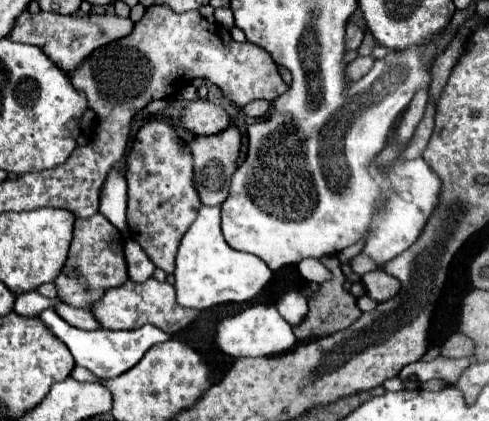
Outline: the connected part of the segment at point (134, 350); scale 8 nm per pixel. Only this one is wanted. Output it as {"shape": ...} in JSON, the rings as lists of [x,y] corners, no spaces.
{"shape":[[[50,306],[46,308],[42,314],[40,314],[42,322],[62,340],[66,342],[66,346],[70,348],[74,360],[78,366],[90,370],[96,378],[114,378],[114,376],[120,376],[124,374],[126,370],[130,370],[132,366],[136,366],[140,362],[140,358],[154,346],[154,344],[160,344],[160,342],[166,342],[170,340],[170,336],[166,332],[162,332],[160,328],[152,326],[152,324],[146,324],[138,330],[94,330],[94,332],[86,332],[86,330],[80,330],[80,328],[74,328],[70,326],[68,322],[64,322],[56,308]]]}

